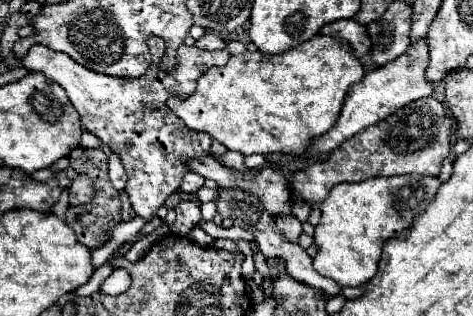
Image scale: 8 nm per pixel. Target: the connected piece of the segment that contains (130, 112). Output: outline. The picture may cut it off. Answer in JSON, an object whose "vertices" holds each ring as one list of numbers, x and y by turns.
{"vertices":[[151,36,148,46,152,55,151,68,147,74,139,78,115,78,97,74,93,70,83,68,77,64,71,56,63,52,55,52,47,46,35,44,29,48,27,56,21,60,21,64,27,70,41,72,47,78,61,84,75,106,75,110,81,116,81,124,85,130,95,134,103,144,107,144,123,162,127,172,127,194,131,200,133,210,145,218,145,222,151,222,157,214,157,208,163,206,165,198,173,194,179,188,179,180,187,172,185,162,189,158,205,156,209,154,211,136,203,132,191,132,183,120,179,120,169,108,167,98,173,94,177,96,189,96,195,92,197,78,207,72,211,66,223,66,229,60,227,50,199,50,197,46,181,46,177,48,177,66,167,72,161,70,159,64,165,56,165,42,159,36]]}

